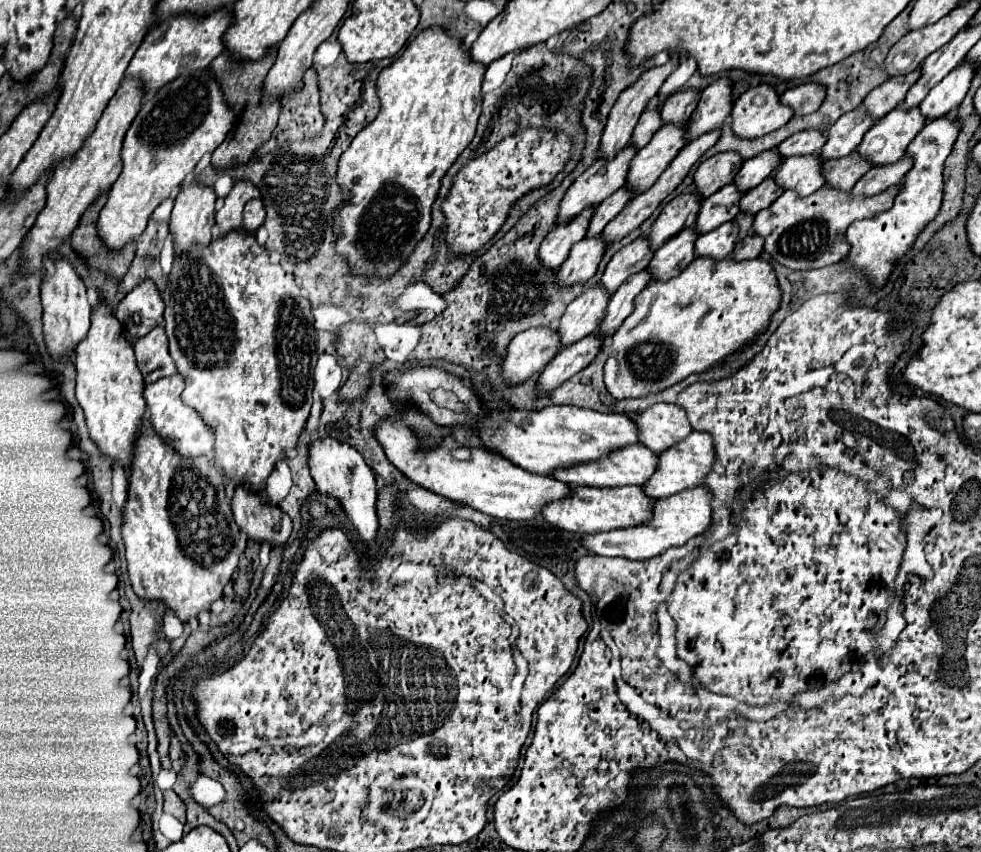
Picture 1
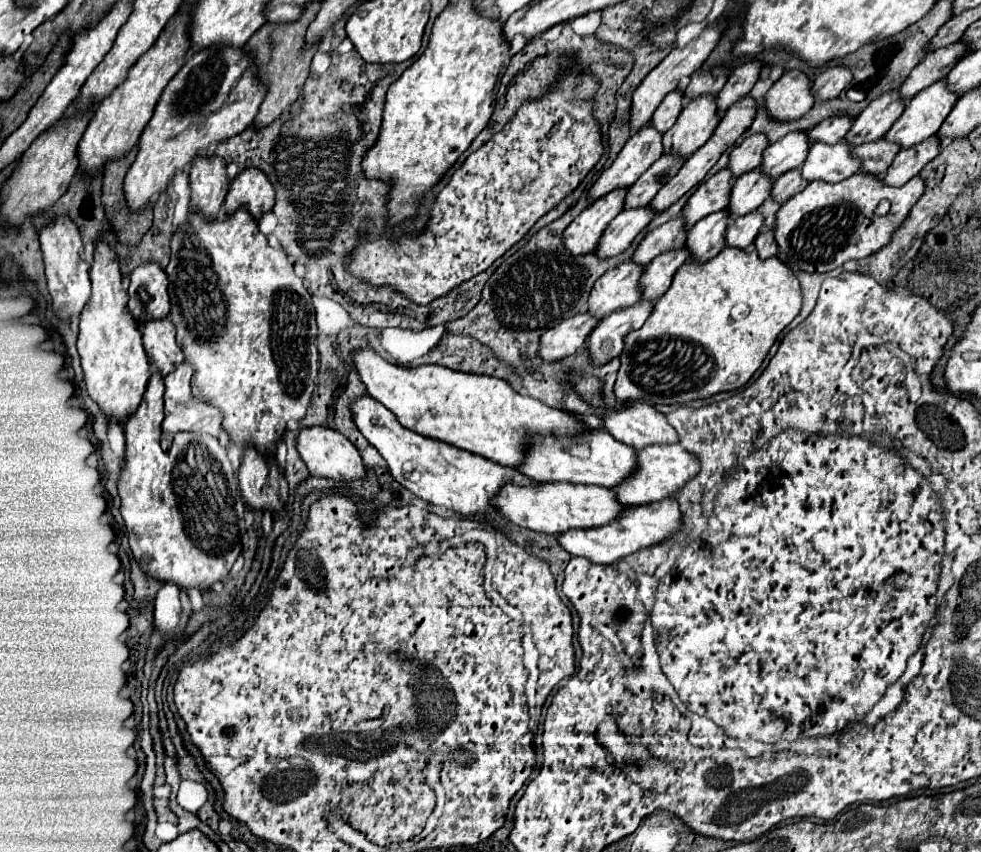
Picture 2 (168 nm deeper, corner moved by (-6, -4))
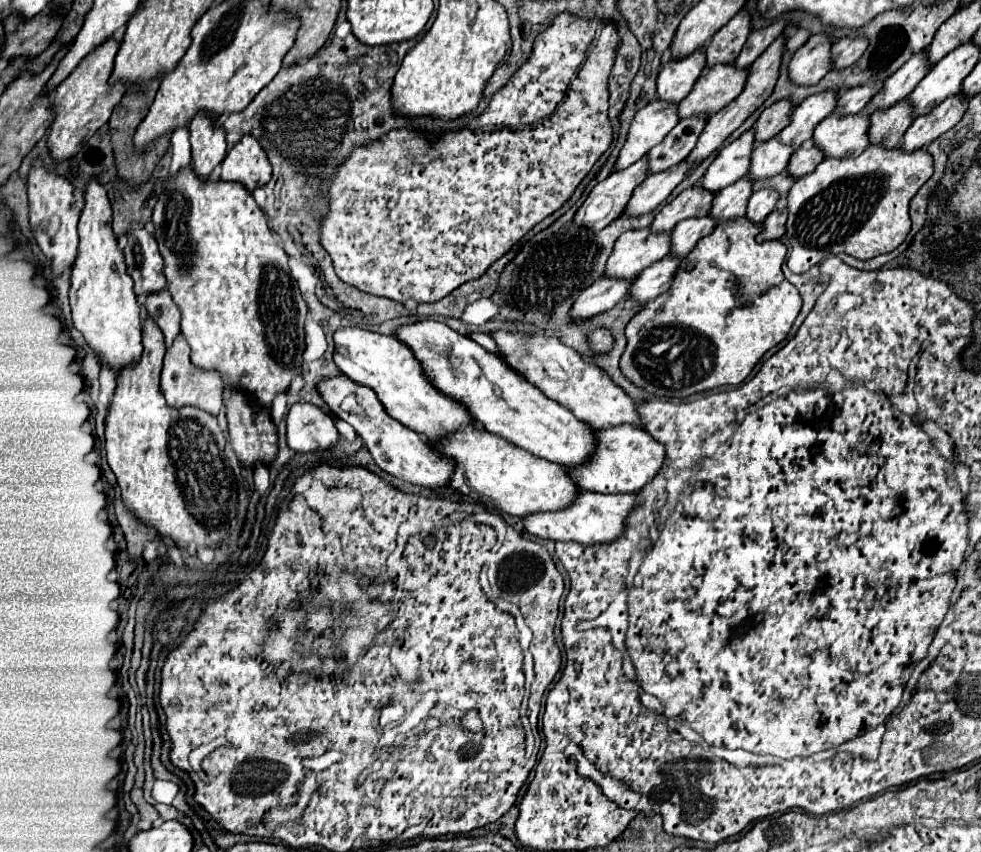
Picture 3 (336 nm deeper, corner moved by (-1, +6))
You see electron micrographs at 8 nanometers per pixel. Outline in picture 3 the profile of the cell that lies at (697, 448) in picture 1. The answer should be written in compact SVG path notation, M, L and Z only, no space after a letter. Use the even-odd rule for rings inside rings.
M635 425L607 427L597 433L597 453L587 465L569 469L569 475L581 489L595 493L635 493L641 491L663 467L665 445L655 441L645 429Z

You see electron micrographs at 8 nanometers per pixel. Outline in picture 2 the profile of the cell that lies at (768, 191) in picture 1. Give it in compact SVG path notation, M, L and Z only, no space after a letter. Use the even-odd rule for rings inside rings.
M790 169L784 175L780 175L774 181L772 187L772 199L778 199L780 203L784 203L786 199L790 199L794 193L800 193L804 187L808 185L808 181L802 177L800 169Z

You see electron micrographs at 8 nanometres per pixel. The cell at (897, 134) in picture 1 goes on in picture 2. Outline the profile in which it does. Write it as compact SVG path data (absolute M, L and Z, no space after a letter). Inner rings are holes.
M946 79L922 89L906 105L900 119L892 125L892 131L886 133L886 139L906 149L936 135L958 97L958 93L946 89Z

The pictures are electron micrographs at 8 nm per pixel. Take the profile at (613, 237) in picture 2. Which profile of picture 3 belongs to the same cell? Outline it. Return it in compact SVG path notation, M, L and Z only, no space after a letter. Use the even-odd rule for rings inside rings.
M681 161L679 165L675 165L675 167L671 167L671 169L663 171L663 173L649 175L633 191L633 197L629 199L629 205L625 207L623 215L627 215L627 217L641 217L641 215L647 215L653 209L657 209L671 195L671 191L685 179L685 175L687 175L687 171L691 167L693 165Z

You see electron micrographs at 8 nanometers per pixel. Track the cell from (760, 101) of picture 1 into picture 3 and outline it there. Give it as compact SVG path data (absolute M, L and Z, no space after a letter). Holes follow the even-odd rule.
M813 35L789 63L787 77L795 85L817 85L831 71L831 41L821 35Z

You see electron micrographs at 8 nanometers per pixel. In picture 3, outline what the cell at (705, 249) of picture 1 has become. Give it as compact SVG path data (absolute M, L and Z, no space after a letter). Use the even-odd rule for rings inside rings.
M761 189L757 193L753 193L747 201L747 213L745 217L753 223L761 223L775 207L775 201L777 201L777 193L771 191L771 189Z

